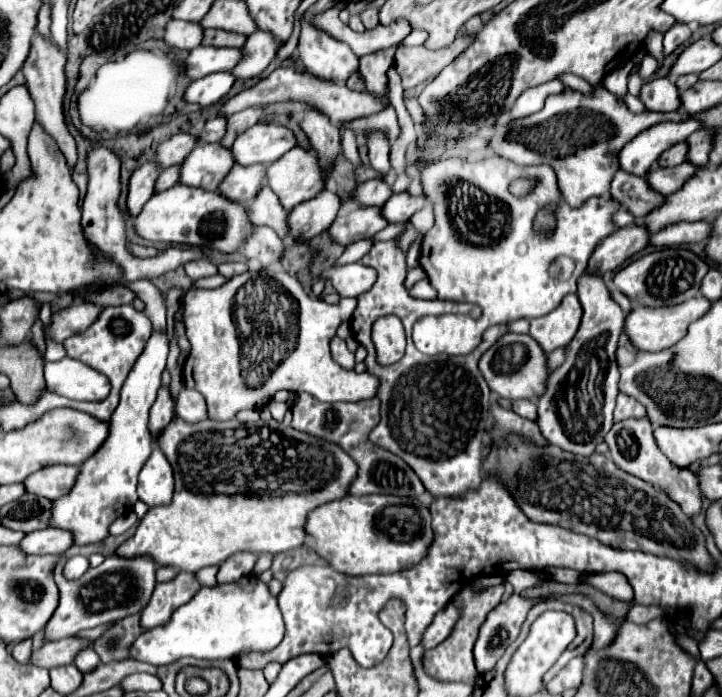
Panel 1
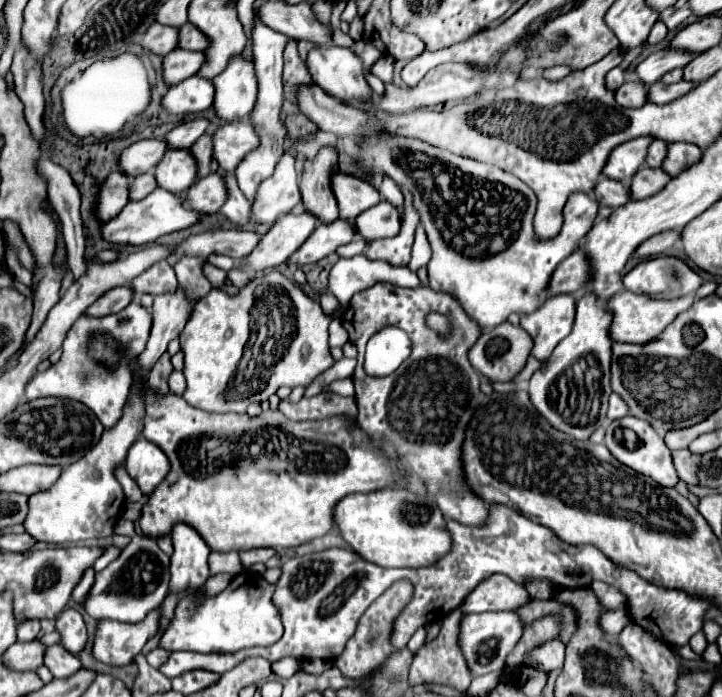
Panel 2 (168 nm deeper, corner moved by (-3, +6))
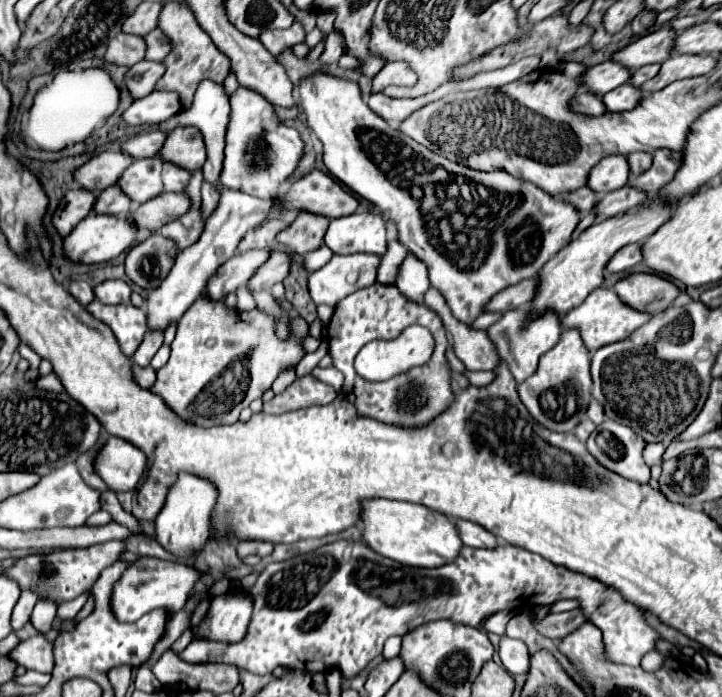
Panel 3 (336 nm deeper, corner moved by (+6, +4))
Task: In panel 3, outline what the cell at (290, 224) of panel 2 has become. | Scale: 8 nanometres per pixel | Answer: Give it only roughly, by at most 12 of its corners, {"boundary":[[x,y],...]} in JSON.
{"boundary":[[270,248],[232,256],[204,288],[210,300],[224,300],[266,262]]}

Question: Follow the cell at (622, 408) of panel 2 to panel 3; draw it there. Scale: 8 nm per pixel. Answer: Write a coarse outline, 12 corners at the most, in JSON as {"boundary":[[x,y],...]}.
{"boundary":[[590,400],[586,416],[594,424],[604,420],[600,402]]}

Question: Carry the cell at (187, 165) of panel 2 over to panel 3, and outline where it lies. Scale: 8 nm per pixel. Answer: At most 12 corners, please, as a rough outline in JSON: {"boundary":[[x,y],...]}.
{"boundary":[[160,158],[134,160],[116,182],[134,202],[162,194]]}

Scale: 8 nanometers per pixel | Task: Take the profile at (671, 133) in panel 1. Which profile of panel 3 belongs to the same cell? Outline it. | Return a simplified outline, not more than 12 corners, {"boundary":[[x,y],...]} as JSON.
{"boundary":[[606,156],[588,174],[596,194],[618,190],[628,180],[626,156]]}

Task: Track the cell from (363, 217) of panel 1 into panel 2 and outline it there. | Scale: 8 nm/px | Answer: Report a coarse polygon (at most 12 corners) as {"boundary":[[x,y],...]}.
{"boundary":[[349,220],[321,222],[289,258],[317,262],[357,236]]}

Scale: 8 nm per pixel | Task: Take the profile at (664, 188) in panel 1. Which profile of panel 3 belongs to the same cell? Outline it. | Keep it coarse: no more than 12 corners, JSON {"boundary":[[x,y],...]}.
{"boundary":[[624,186],[600,196],[598,220],[636,210],[646,192]]}

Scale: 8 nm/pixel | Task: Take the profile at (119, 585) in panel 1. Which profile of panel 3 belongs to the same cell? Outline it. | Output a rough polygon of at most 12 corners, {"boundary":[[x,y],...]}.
{"boundary":[[142,556],[116,582],[112,610],[136,622],[178,612],[202,572]]}

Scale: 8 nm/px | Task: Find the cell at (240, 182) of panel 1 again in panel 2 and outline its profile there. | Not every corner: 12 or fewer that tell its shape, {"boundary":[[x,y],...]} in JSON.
{"boundary":[[225,174],[197,180],[185,202],[193,210],[217,214],[225,204]]}

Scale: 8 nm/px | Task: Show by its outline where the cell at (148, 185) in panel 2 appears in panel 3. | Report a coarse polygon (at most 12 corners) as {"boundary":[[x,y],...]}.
{"boundary":[[112,186],[96,196],[96,214],[126,218],[130,200]]}

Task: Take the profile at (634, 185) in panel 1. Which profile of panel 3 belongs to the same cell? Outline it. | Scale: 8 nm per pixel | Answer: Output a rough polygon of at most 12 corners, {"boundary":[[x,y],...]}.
{"boundary":[[588,186],[568,192],[564,200],[578,212],[590,212],[596,194]]}

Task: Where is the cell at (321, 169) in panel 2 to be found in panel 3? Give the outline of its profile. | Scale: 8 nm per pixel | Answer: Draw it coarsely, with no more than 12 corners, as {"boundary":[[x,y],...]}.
{"boundary":[[300,212],[276,242],[304,256],[322,244],[330,220]]}

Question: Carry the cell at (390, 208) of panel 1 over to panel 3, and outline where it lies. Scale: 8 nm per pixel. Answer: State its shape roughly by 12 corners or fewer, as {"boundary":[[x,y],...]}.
{"boundary":[[354,212],[330,222],[334,254],[388,250],[384,218]]}

